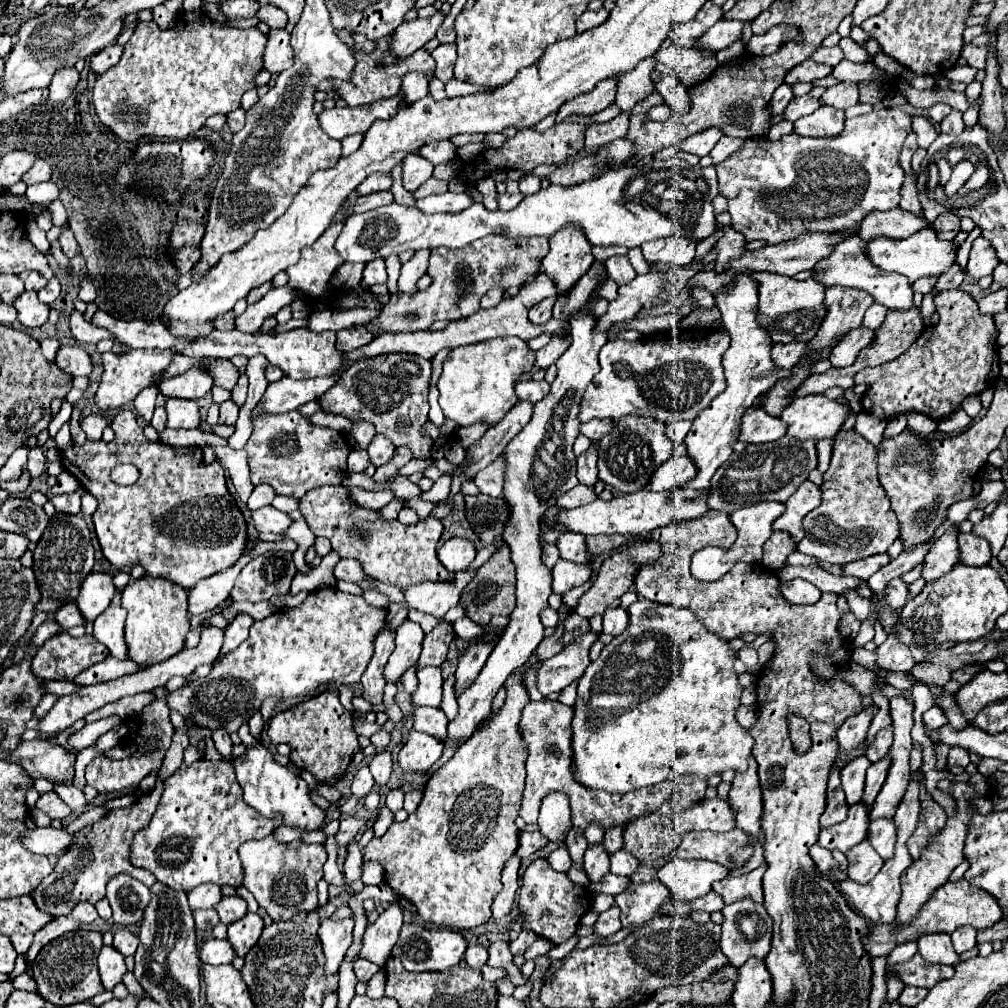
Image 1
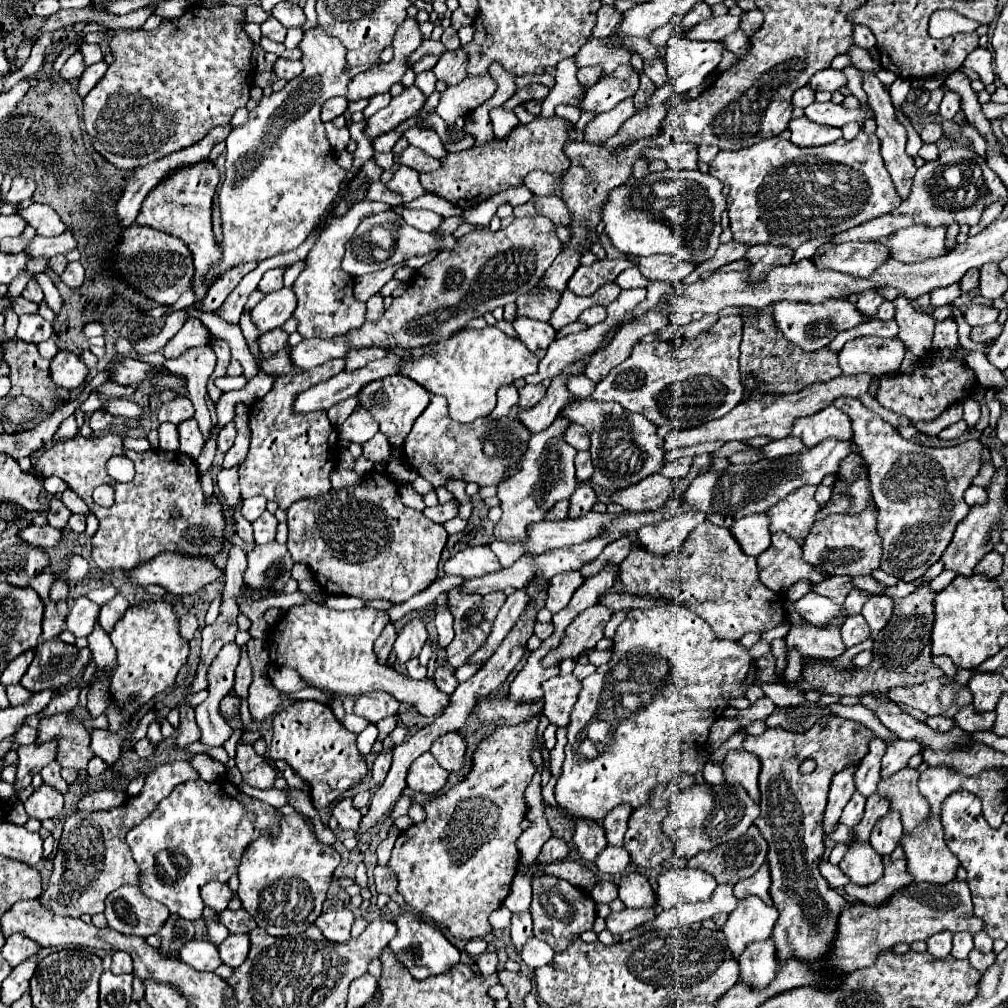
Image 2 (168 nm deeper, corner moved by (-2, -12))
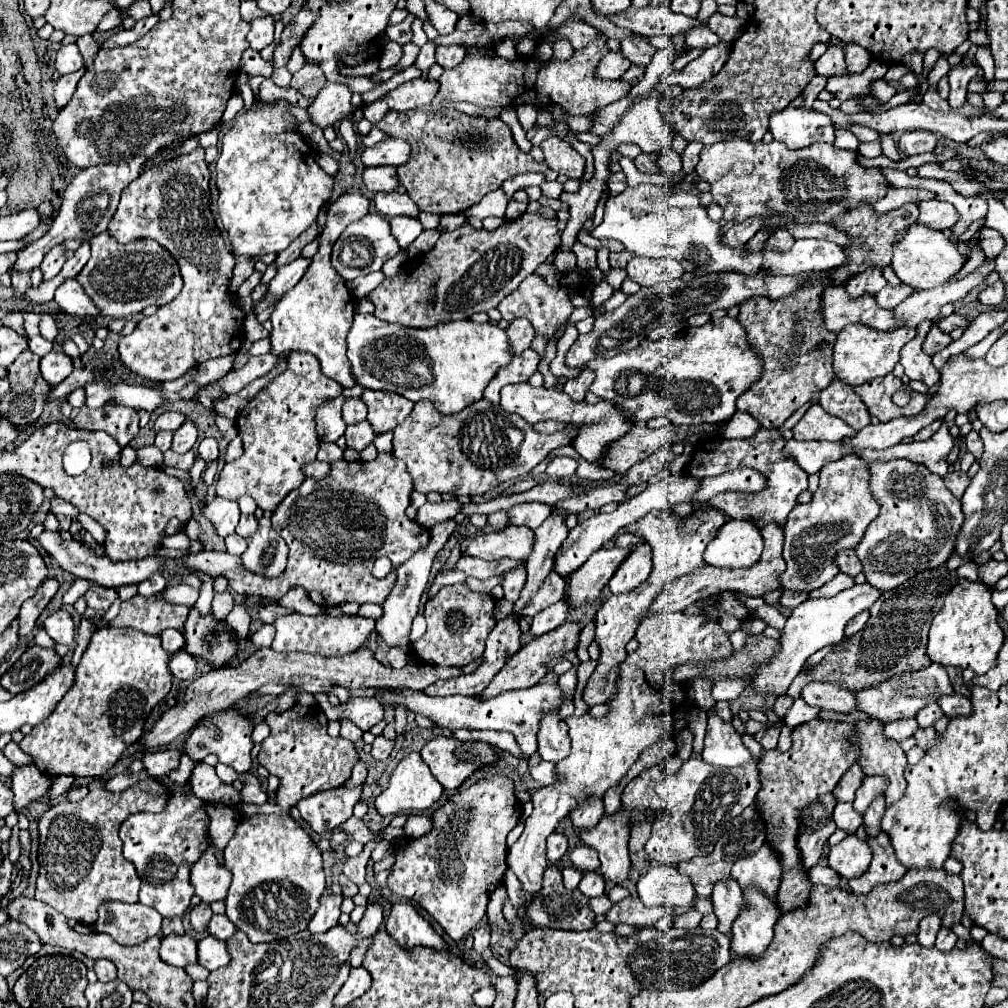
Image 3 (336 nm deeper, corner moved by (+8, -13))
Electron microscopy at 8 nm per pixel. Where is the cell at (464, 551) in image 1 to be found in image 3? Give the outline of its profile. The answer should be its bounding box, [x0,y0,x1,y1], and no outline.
[455,557,521,579]

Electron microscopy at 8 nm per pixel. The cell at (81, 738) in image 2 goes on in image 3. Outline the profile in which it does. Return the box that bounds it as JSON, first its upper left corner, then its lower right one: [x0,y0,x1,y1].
[19,629,173,777]

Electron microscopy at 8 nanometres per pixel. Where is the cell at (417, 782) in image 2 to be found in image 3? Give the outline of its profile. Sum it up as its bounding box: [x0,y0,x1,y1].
[375,753,443,815]

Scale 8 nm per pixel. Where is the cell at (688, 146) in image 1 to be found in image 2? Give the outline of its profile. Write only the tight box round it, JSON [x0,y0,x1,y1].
[647,144,697,170]

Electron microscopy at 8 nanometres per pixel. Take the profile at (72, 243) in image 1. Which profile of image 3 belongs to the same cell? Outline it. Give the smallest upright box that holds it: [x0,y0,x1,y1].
[55,279,101,317]

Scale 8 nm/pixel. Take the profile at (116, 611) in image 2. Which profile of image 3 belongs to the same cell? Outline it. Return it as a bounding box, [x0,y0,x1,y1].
[85,585,117,611]

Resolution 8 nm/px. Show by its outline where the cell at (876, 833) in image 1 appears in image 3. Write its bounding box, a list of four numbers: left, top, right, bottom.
[863,797,885,837]

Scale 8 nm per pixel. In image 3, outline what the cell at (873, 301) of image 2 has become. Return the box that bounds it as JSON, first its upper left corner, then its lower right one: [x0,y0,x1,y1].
[845,267,887,297]

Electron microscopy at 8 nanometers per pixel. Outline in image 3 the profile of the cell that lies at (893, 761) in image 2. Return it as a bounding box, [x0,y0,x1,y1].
[885,717,917,741]

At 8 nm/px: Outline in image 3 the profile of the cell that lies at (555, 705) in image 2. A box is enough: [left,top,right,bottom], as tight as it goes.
[537,713,571,763]

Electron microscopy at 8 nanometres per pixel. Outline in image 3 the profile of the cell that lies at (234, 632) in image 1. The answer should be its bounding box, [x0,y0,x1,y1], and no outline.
[169,651,197,681]

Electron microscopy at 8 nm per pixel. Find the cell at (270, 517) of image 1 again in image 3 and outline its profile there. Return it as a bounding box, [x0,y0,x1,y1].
[235,515,257,537]

